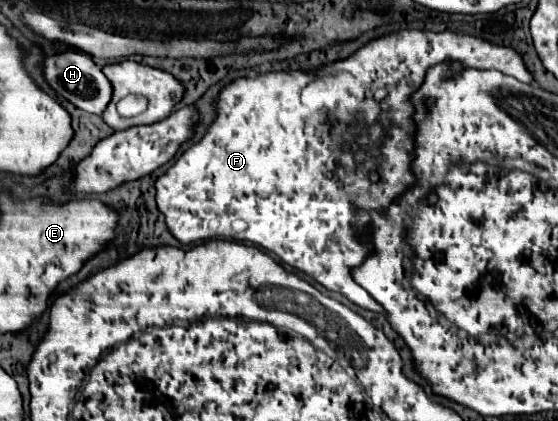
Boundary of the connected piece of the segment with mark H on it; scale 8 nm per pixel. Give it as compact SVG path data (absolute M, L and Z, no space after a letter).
M65 50L59 54L47 56L43 62L43 68L45 68L45 78L51 84L51 88L57 90L57 94L61 94L63 98L67 98L73 106L91 114L103 114L105 108L109 106L111 96L113 96L111 82L103 74L101 66L93 62L91 56L77 50Z

